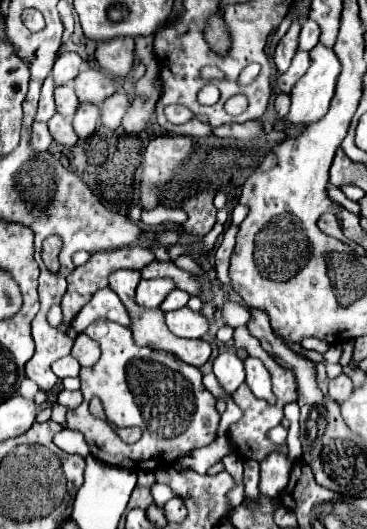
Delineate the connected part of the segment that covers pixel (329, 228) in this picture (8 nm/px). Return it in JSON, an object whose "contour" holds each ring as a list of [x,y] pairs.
{"contour":[[[324,213],[324,215],[318,219],[318,227],[320,227],[320,229],[326,233],[326,235],[336,237],[336,239],[340,239],[340,241],[348,239],[348,237],[342,233],[342,229],[340,229],[338,219],[336,219],[334,215],[330,215],[330,213]]]}

